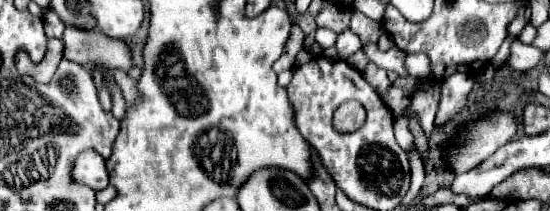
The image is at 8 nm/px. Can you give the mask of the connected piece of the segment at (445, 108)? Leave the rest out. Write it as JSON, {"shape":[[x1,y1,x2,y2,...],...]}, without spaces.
{"shape":[[455,73,441,83,441,101,435,115,437,129,443,127,447,121,451,121,467,105,467,95,471,93,473,85,475,85,473,77,465,73]]}

